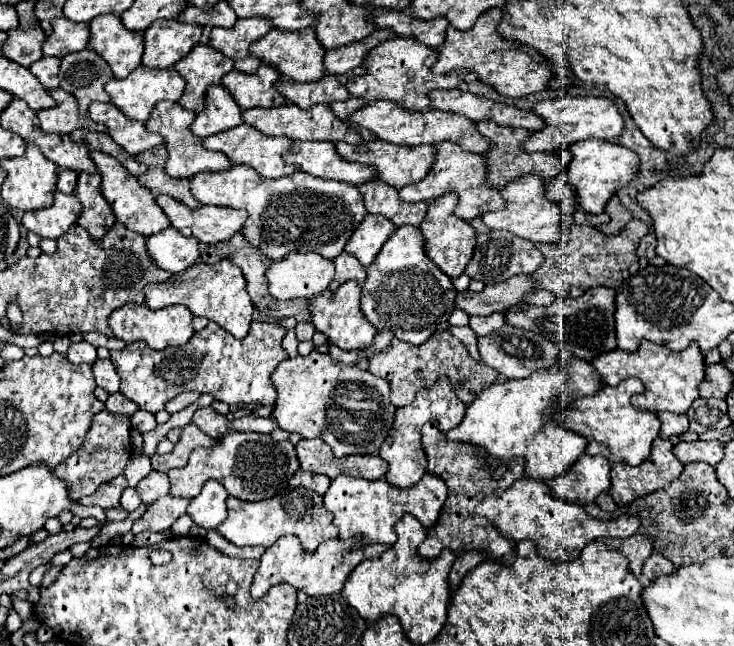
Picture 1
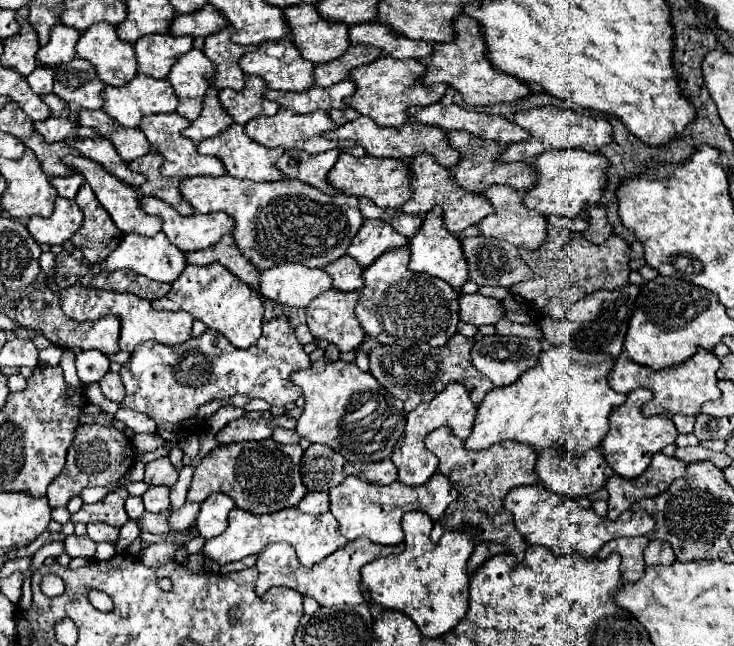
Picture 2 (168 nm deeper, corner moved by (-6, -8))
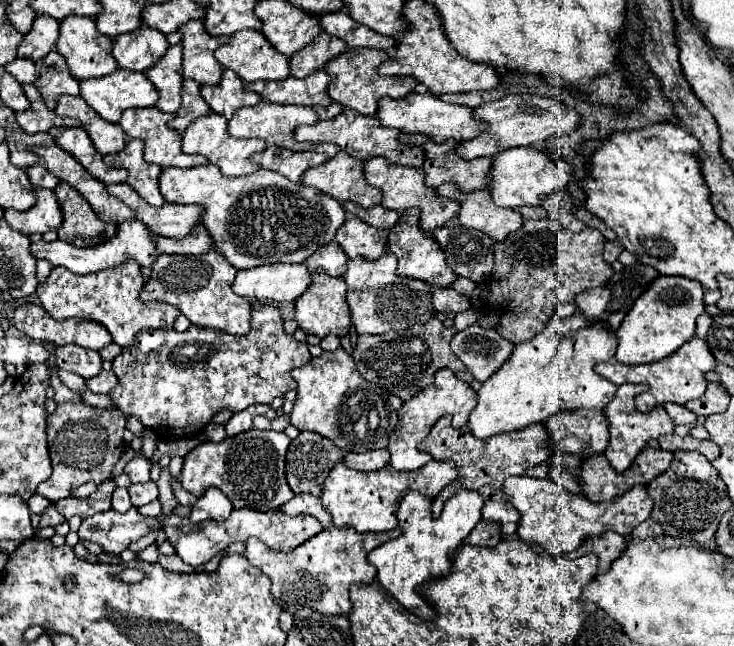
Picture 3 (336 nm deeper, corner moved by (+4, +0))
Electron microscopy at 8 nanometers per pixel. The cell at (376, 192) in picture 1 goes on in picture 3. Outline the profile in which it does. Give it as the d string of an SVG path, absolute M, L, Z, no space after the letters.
M345 202L343 204L345 210L357 218L361 218L363 222L375 226L375 228L383 228L383 230L389 230L393 228L393 224L397 224L399 220L399 212L393 212L389 208L383 208L381 204L373 206L373 208L361 208L359 204L353 204L353 202Z

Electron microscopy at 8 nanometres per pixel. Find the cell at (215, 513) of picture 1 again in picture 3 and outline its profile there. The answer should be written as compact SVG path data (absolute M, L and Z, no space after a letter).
M209 488L209 490L205 490L203 496L197 498L195 506L191 508L189 520L195 522L195 524L199 524L203 520L209 520L209 518L225 520L231 510L233 510L233 506L231 506L229 498L221 490Z

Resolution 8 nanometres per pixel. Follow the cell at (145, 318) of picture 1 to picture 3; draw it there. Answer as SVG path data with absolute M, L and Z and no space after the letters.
M127 260L123 266L117 266L117 268L109 268L109 270L101 270L101 272L95 272L95 274L85 274L85 276L79 276L79 274L73 274L69 272L67 268L53 268L51 276L47 278L45 284L39 284L37 286L37 294L39 294L39 300L41 300L41 306L57 320L65 320L65 318L85 318L85 320L97 320L101 322L109 334L113 336L113 342L119 344L119 346L129 346L133 344L133 336L139 332L139 330L145 330L145 328L173 328L177 316L181 312L177 312L177 308L173 308L171 304L163 304L163 302L141 302L139 298L139 292L143 288L145 280L143 280L143 272L141 268L137 266L135 260Z

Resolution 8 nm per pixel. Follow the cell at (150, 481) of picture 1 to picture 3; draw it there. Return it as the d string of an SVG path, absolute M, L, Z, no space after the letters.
M145 482L145 484L131 484L129 486L129 494L131 494L131 502L133 506L143 506L143 504L149 504L153 502L159 492L157 492L157 484L155 482Z

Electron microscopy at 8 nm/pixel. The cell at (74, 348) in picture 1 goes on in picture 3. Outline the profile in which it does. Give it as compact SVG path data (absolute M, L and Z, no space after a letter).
M67 344L57 348L57 366L89 380L101 372L101 356L95 350L77 348L77 344Z

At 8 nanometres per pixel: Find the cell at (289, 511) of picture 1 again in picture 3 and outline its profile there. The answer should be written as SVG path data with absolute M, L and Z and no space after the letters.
M249 508L233 510L227 520L207 520L201 524L193 524L189 518L181 518L175 514L171 514L171 516L159 514L157 520L161 520L161 524L165 524L163 532L167 534L167 540L175 546L177 554L183 558L183 562L187 562L191 566L203 566L209 558L213 558L217 552L227 548L231 542L245 542L251 536L263 540L275 552L291 552L305 540L317 536L317 532L325 530L321 522L313 520L313 516L285 516L279 510L257 512L257 510L249 510Z

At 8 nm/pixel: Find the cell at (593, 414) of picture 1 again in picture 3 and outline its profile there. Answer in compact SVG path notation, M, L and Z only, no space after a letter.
M623 384L623 386L617 388L617 394L615 394L613 402L603 410L603 414L605 414L607 422L609 422L609 432L611 432L611 442L609 442L609 446L605 450L605 458L615 468L615 472L627 470L631 466L631 462L635 460L635 456L639 454L639 450L643 450L645 444L651 438L659 438L663 434L673 434L675 424L671 422L671 418L667 416L663 406L653 408L649 414L641 414L635 408L633 398L643 390L647 390L647 384Z

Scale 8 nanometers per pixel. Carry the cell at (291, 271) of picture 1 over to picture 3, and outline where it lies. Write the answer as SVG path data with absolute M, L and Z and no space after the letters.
M265 264L239 270L233 292L261 302L295 302L309 284L311 272L305 264Z

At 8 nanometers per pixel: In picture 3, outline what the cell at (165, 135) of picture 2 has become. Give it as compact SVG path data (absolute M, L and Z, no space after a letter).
M131 108L125 110L119 124L123 128L123 132L129 138L139 138L145 142L145 162L149 164L157 164L161 168L169 168L169 166L177 166L177 168L193 168L193 166L201 166L207 164L205 156L197 156L197 154L185 154L181 152L181 134L177 130L171 130L167 126L167 122L171 120L171 114L161 112L159 108Z

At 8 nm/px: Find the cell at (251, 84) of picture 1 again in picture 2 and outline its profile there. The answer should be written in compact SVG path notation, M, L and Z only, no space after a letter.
M245 76L245 88L235 92L235 90L221 90L219 92L219 102L225 108L225 112L237 122L237 124L247 124L251 118L257 118L263 114L261 102L263 102L263 92L267 86L259 82L257 76Z

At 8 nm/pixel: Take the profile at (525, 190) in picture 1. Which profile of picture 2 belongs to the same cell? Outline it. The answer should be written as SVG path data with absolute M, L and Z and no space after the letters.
M489 186L483 190L483 196L491 202L491 206L495 208L493 214L485 216L479 222L479 230L483 236L491 236L491 238L499 238L505 240L517 248L529 248L535 250L539 248L539 244L543 244L543 240L547 238L547 220L543 216L539 216L537 212L525 210L521 204L521 196L509 188L509 186Z

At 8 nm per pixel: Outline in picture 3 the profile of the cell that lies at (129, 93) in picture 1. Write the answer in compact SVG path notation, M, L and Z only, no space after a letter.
M115 70L109 76L103 78L91 78L91 80L83 80L81 82L81 98L107 122L119 122L121 112L127 108L143 108L143 106L155 106L159 100L159 92L155 90L153 82L141 74L141 72L133 72L133 70Z

